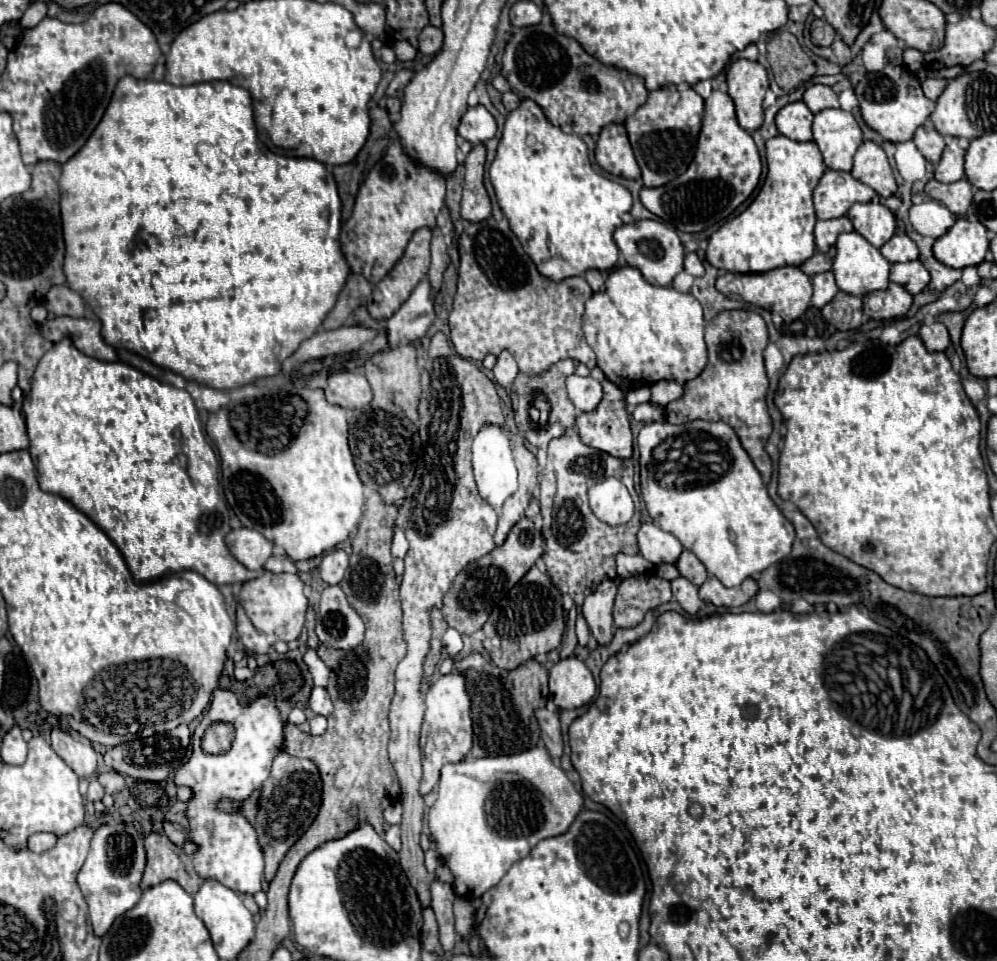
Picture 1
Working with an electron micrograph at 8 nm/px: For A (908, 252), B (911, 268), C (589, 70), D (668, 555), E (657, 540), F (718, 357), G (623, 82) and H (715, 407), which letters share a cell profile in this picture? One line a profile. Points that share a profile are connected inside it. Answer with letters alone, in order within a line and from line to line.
A
B
C G
D E
F H

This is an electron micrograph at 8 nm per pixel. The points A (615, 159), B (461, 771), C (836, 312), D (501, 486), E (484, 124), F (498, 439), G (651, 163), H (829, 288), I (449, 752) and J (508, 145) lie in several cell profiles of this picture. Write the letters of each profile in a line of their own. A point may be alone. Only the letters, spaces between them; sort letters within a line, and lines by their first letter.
A
B
C
D F
E
G
H
I
J

